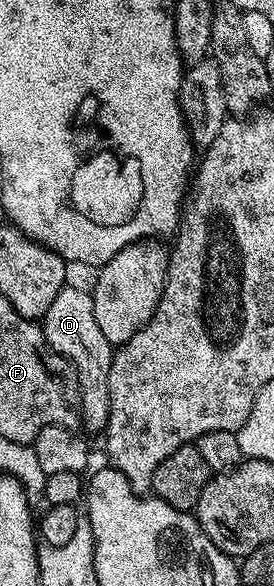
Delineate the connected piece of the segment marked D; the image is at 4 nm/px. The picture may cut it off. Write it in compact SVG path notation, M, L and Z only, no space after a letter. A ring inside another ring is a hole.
M73 283L55 295L51 307L47 307L43 318L45 344L58 357L67 358L77 373L81 392L81 419L84 428L100 434L109 422L109 372L113 362L115 346L103 335L95 319L93 294L88 288L76 289ZM54 349L54 350L53 350Z

